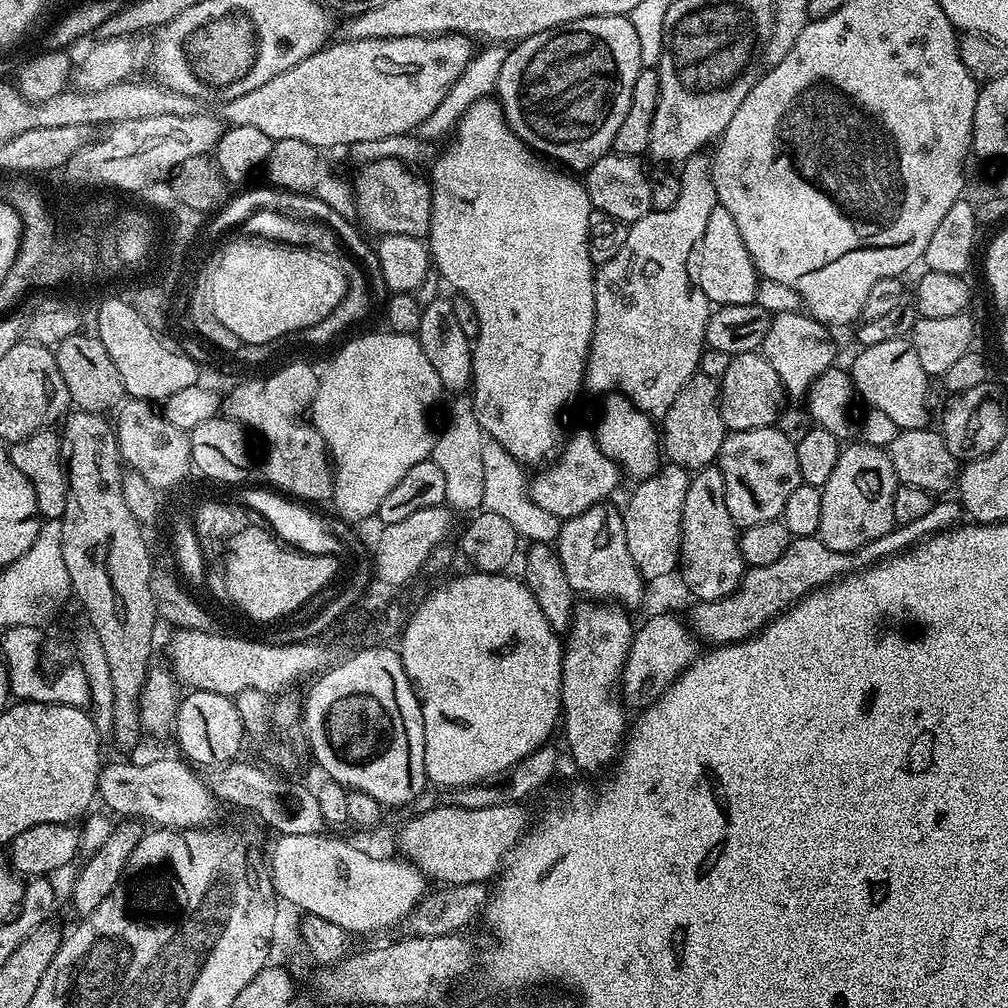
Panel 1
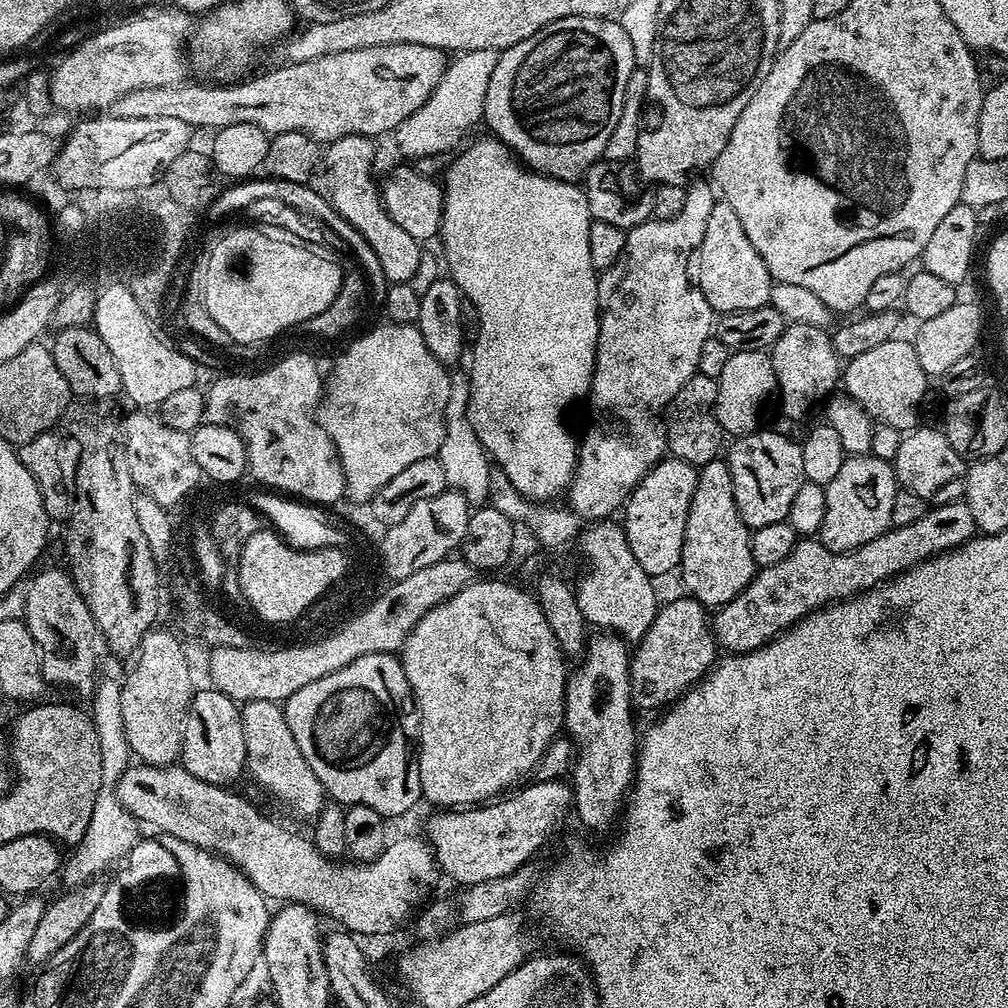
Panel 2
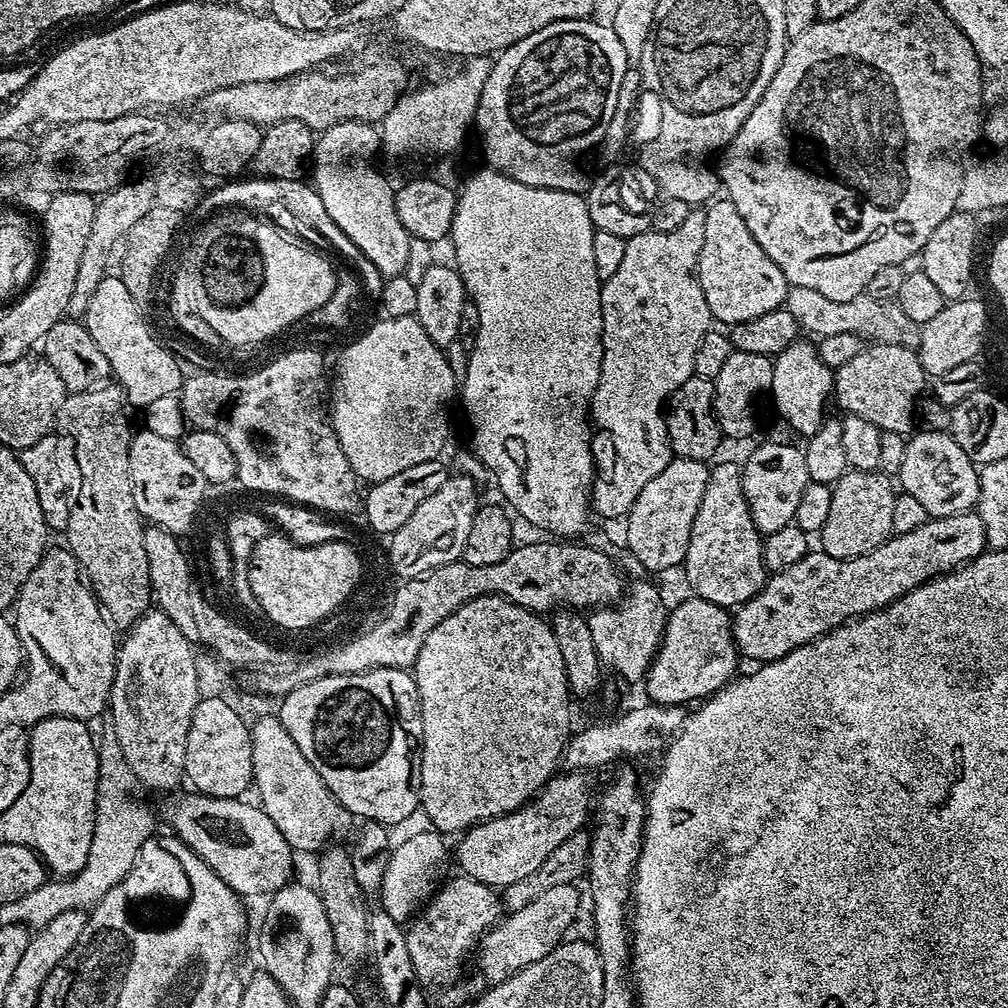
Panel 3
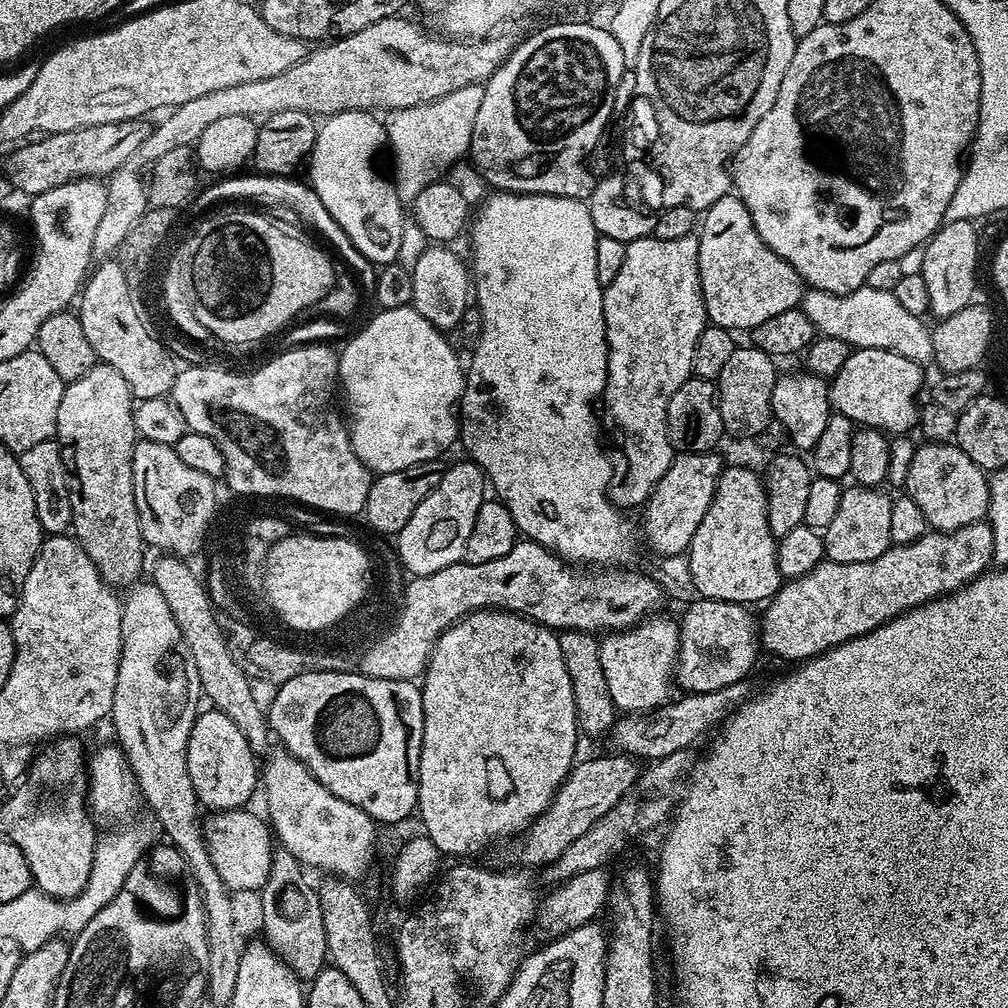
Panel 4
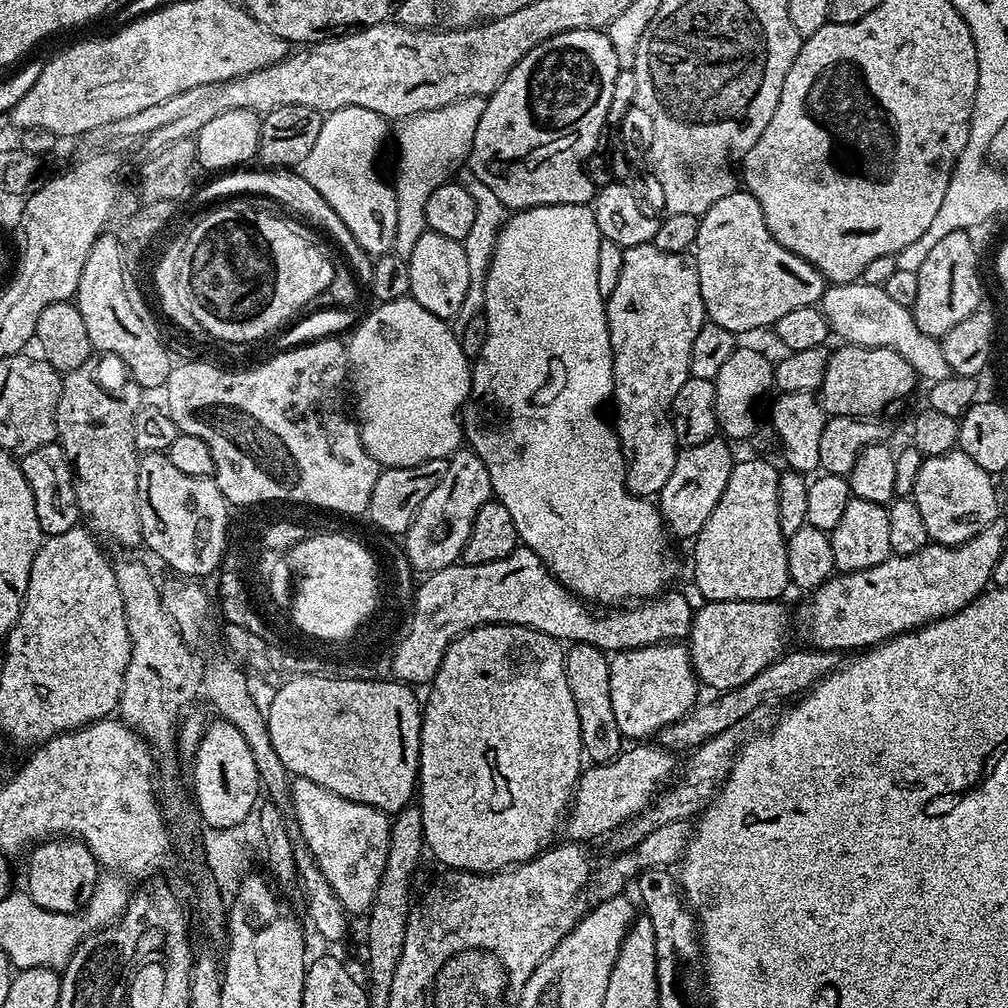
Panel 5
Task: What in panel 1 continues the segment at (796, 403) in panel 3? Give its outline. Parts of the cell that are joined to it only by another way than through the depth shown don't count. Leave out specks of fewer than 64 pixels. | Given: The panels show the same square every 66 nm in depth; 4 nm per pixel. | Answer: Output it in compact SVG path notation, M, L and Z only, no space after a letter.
M777 312L772 316L770 330L762 345L762 355L774 366L778 378L782 378L782 386L789 397L807 397L810 386L822 373L833 367L836 348L832 345L829 325L799 312Z

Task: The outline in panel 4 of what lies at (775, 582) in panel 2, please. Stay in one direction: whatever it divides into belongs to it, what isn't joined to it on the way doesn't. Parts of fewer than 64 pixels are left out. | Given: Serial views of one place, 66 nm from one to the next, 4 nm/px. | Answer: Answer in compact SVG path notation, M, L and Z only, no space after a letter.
M979 520L953 532L930 530L916 542L893 544L886 550L886 554L878 554L878 558L870 558L870 562L834 562L825 558L795 580L784 580L772 599L763 605L764 624L762 620L762 627L758 632L759 647L763 651L765 648L772 656L781 656L784 660L792 660L791 662L803 662L827 648L865 636L887 620L901 616L903 612L964 588L989 569L993 546L992 528L984 520Z

